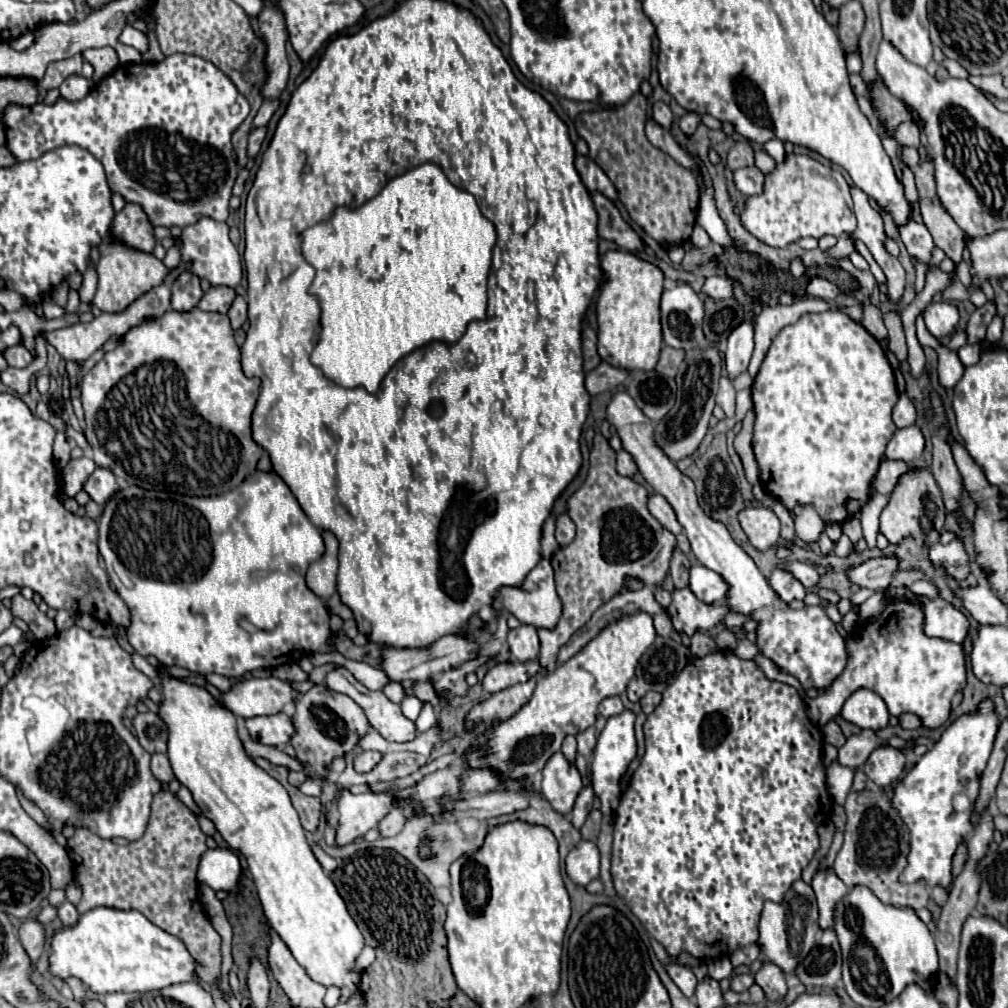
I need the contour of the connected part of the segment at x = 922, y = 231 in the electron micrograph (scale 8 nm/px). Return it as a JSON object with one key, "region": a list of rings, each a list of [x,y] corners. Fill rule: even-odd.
{"region":[[[911,220],[907,226],[899,228],[899,234],[911,258],[917,258],[919,262],[925,262],[925,264],[931,260],[935,242],[923,224],[917,224],[915,220]]]}

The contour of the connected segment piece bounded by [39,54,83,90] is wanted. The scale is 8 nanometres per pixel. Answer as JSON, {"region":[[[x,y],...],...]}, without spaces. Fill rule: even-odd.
{"region":[[[75,54],[71,58],[65,58],[65,60],[57,60],[57,62],[51,62],[45,70],[45,76],[39,84],[41,90],[51,90],[51,88],[57,88],[67,76],[71,74],[81,74],[81,64],[83,64],[83,56],[81,54]]]}

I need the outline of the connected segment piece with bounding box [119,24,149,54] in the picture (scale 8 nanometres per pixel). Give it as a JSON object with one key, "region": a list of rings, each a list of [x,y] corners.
{"region":[[[129,24],[123,28],[123,34],[119,36],[119,40],[121,40],[123,44],[127,44],[127,46],[133,46],[133,48],[139,50],[141,54],[147,52],[147,48],[149,48],[149,44],[147,44],[147,34],[141,32],[141,30],[135,30],[135,28],[129,26]]]}

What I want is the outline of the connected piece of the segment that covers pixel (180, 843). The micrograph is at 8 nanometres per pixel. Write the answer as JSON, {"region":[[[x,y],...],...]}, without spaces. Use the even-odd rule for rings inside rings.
{"region":[[[161,790],[155,794],[153,804],[151,804],[149,826],[143,838],[135,842],[119,846],[119,844],[113,844],[111,840],[99,838],[87,828],[77,828],[75,836],[67,840],[67,850],[75,866],[75,880],[83,890],[81,902],[77,904],[77,912],[85,914],[87,910],[93,910],[97,906],[107,906],[107,908],[117,908],[117,910],[139,910],[153,924],[181,938],[197,962],[197,976],[203,978],[207,984],[213,984],[213,980],[221,972],[221,952],[219,952],[221,936],[215,932],[215,928],[211,926],[209,918],[203,912],[203,906],[197,896],[197,878],[195,878],[201,854],[205,854],[207,850],[205,840],[207,836],[201,832],[197,816],[169,790]]]}

